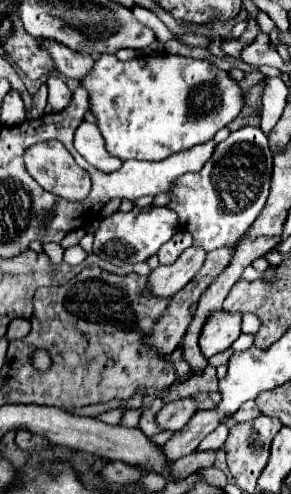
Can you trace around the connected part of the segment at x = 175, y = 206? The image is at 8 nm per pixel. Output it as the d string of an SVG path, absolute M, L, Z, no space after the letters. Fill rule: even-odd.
M245 126L231 132L231 136L215 148L215 154L201 172L183 174L173 182L173 196L167 206L177 212L181 226L193 234L193 246L211 252L235 242L251 228L265 206L271 170L273 152L267 136L257 126Z

